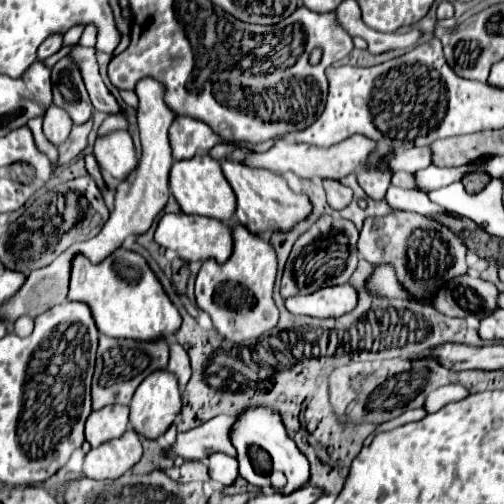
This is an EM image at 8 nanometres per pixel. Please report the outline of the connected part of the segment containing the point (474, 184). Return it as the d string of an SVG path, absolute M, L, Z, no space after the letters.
M482 172L466 174L466 176L464 176L464 180L462 180L462 184L466 186L466 190L468 190L470 194L480 192L488 182L490 182L490 176L488 176L488 174L482 174Z

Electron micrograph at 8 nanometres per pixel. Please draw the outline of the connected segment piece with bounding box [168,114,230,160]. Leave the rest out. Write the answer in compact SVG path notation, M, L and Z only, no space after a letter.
M180 114L172 122L172 128L168 130L168 140L172 144L172 156L176 160L192 158L198 152L208 152L210 148L222 142L230 144L228 140L220 140L220 136L216 136L212 128L208 128L208 124L204 124L202 120Z

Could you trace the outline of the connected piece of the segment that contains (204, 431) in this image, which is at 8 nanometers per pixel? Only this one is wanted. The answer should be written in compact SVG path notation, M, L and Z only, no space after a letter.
M216 416L206 424L178 434L174 446L164 448L166 458L184 458L184 460L202 460L214 452L224 452L228 456L236 456L236 450L230 442L230 426L234 416Z

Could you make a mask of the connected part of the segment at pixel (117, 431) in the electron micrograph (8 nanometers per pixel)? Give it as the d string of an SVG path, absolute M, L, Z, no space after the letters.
M104 406L86 420L86 440L92 448L120 438L128 430L128 406Z

